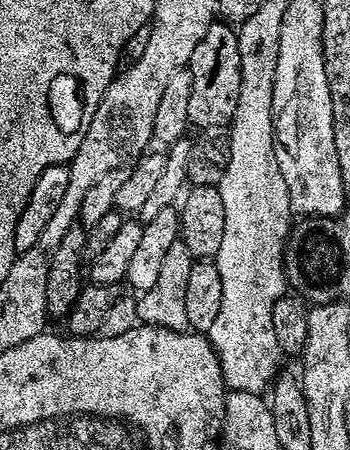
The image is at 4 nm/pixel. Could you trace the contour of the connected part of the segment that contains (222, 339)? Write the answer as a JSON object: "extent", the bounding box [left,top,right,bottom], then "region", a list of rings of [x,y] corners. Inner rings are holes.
{"extent":[207,296,282,392],"region":[[[226,296],[223,304],[219,304],[219,316],[215,316],[215,324],[211,324],[207,337],[217,353],[226,387],[254,392],[255,387],[265,381],[266,385],[278,373],[277,358],[282,357],[282,352],[273,338],[273,331],[263,324],[263,306],[261,310],[259,299]]]}

